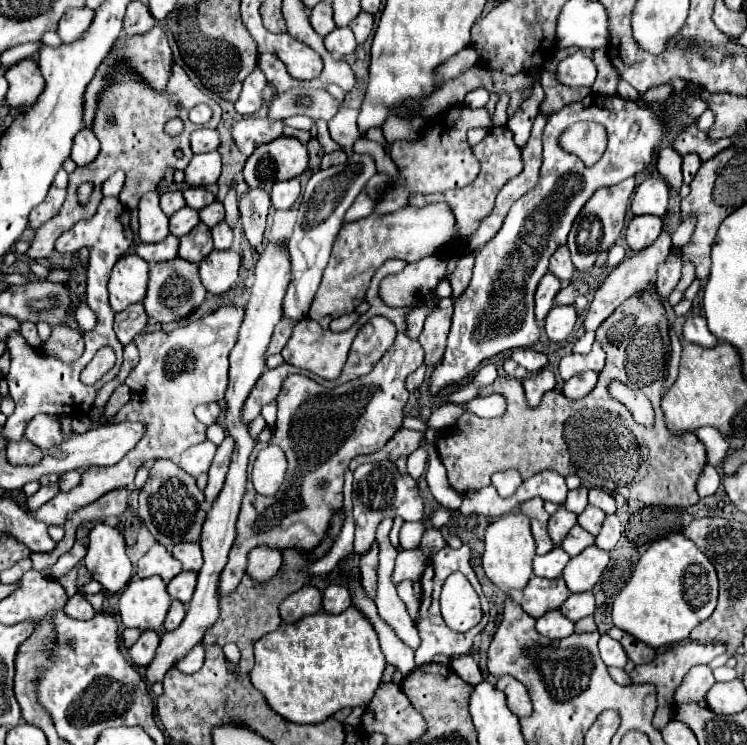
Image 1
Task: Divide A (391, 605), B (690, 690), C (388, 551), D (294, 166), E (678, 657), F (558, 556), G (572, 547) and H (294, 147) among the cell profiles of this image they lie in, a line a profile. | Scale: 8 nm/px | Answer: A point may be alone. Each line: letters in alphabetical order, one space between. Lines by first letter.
A C
B
D H
E
F
G

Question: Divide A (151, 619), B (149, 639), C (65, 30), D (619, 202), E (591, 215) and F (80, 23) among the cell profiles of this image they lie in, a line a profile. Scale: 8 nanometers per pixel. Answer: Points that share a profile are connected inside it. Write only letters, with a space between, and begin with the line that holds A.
A
B
C F
D E

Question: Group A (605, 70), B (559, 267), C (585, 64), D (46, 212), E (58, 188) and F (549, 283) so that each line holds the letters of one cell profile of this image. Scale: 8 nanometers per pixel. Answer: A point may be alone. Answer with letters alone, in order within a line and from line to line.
A
B
C
D E
F

